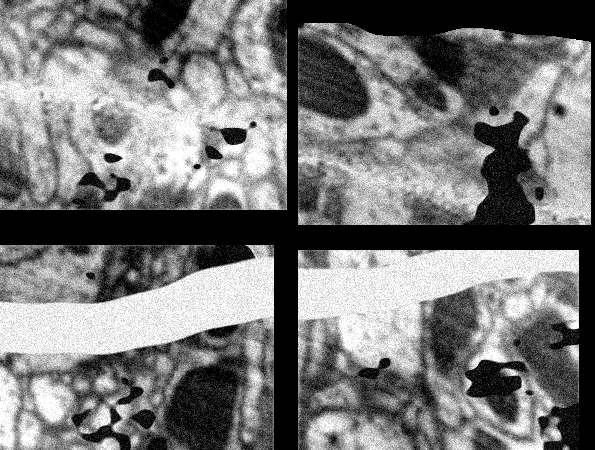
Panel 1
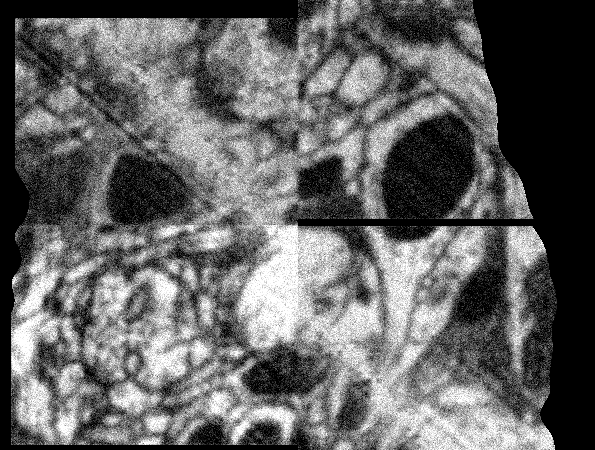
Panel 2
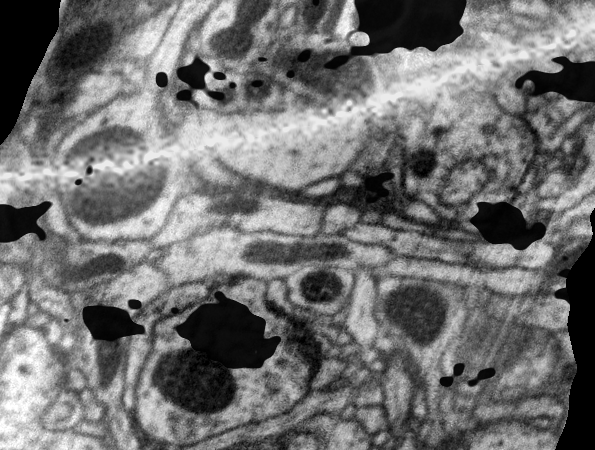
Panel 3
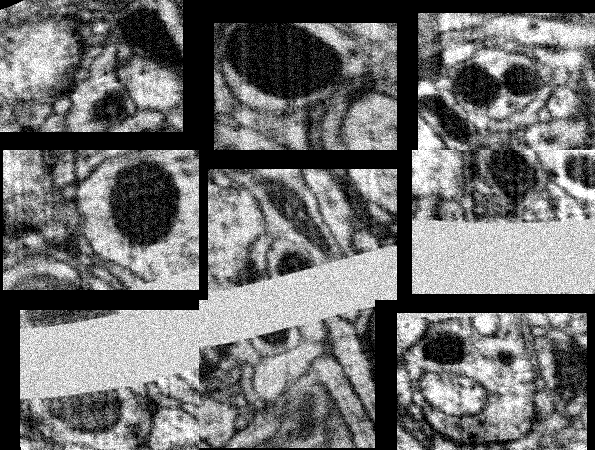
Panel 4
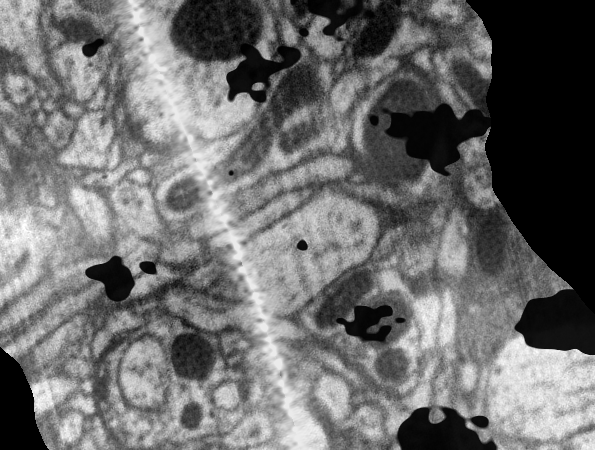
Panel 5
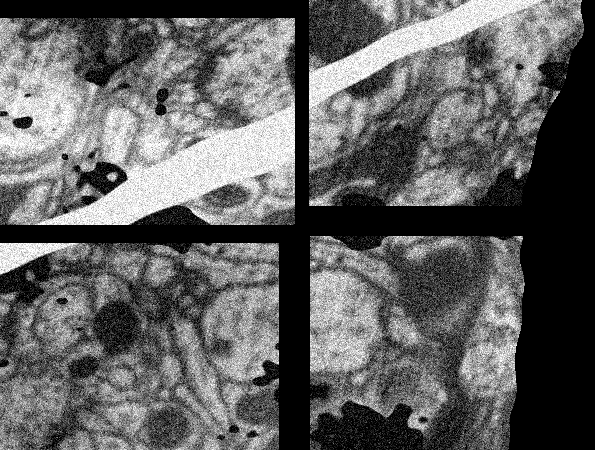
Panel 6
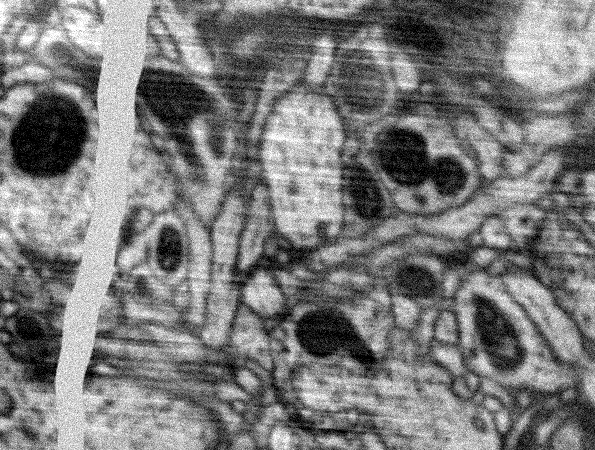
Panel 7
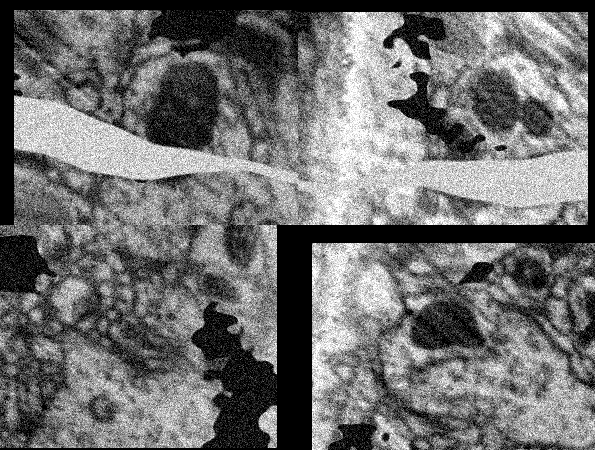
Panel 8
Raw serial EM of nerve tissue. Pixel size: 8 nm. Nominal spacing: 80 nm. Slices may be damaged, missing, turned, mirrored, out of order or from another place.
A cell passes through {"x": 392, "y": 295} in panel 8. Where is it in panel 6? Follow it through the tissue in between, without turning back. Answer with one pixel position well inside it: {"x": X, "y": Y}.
{"x": 159, "y": 271}

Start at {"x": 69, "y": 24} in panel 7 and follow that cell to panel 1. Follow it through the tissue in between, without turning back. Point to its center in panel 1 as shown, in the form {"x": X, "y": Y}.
{"x": 203, "y": 75}

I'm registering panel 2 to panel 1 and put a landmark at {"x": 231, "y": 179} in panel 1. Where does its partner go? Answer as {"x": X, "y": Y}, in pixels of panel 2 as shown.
{"x": 257, "y": 159}

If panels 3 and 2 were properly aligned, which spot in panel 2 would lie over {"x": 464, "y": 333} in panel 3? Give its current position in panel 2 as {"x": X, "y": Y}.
{"x": 89, "y": 184}

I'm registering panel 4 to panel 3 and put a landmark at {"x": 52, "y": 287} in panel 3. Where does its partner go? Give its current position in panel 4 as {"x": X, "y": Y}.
{"x": 120, "y": 28}

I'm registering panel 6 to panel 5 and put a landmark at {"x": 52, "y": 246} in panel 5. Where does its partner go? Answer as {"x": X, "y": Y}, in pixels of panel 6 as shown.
{"x": 67, "y": 126}

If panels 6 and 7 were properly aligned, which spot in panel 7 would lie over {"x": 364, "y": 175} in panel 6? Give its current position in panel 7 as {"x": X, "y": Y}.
{"x": 192, "y": 127}

